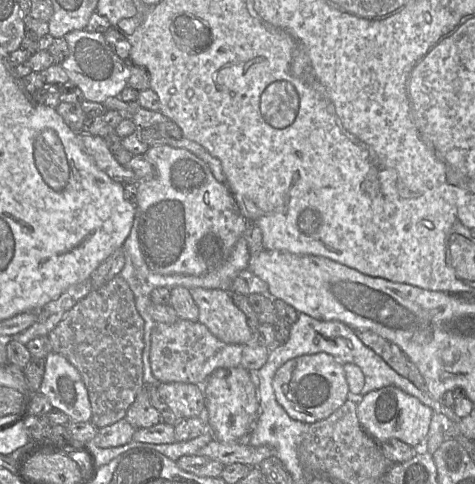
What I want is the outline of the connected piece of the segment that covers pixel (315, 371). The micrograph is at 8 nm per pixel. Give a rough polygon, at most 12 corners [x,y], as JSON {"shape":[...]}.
{"shape":[[324,352],[288,360],[273,389],[308,424],[348,400],[343,366]]}

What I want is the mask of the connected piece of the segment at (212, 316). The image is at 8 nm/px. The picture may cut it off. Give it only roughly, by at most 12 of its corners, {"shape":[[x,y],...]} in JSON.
{"shape":[[189,289],[198,321],[227,344],[252,343],[230,291]]}

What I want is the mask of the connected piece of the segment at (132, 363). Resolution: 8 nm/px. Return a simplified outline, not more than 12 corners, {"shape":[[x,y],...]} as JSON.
{"shape":[[117,275],[48,335],[97,429],[144,386],[144,321]]}

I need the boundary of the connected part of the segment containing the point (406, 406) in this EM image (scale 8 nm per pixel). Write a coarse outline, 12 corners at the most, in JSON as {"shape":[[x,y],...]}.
{"shape":[[396,386],[363,396],[357,416],[378,443],[420,449],[434,411]]}

